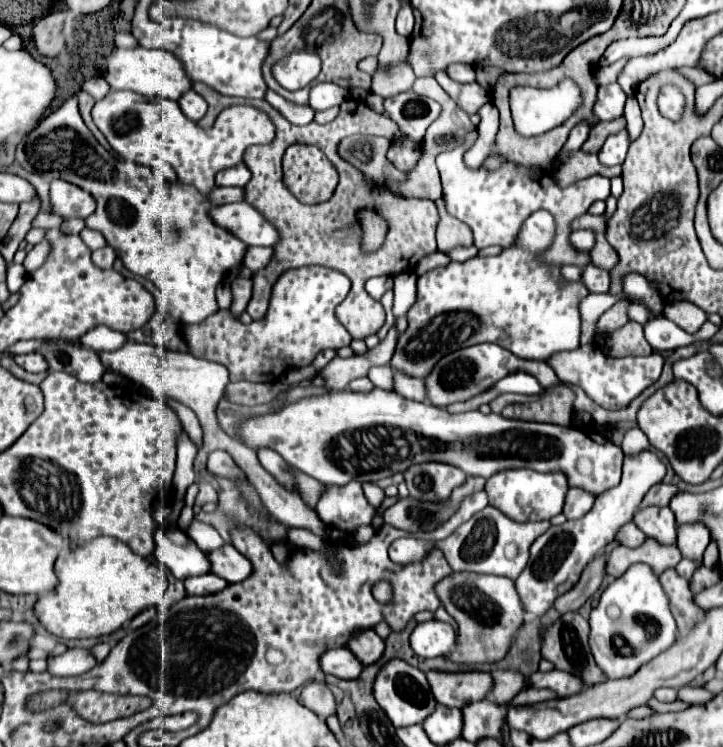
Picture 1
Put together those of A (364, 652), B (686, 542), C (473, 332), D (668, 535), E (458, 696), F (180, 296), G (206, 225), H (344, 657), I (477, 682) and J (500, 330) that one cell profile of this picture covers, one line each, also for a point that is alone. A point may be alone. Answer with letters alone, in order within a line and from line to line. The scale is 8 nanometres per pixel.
A
B
C J
D
E I
F G
H

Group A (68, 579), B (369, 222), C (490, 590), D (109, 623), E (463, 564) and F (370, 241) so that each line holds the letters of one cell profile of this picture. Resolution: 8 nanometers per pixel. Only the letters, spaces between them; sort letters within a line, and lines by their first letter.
A D
B F
C
E

